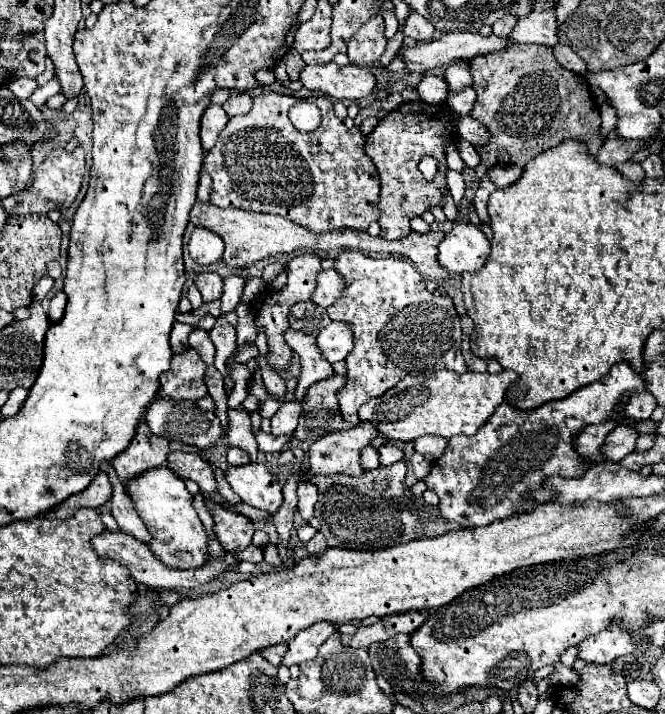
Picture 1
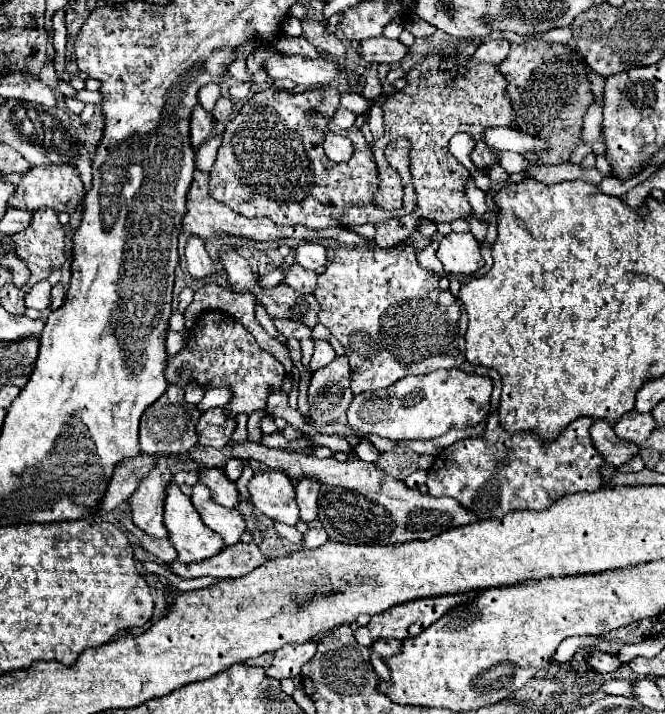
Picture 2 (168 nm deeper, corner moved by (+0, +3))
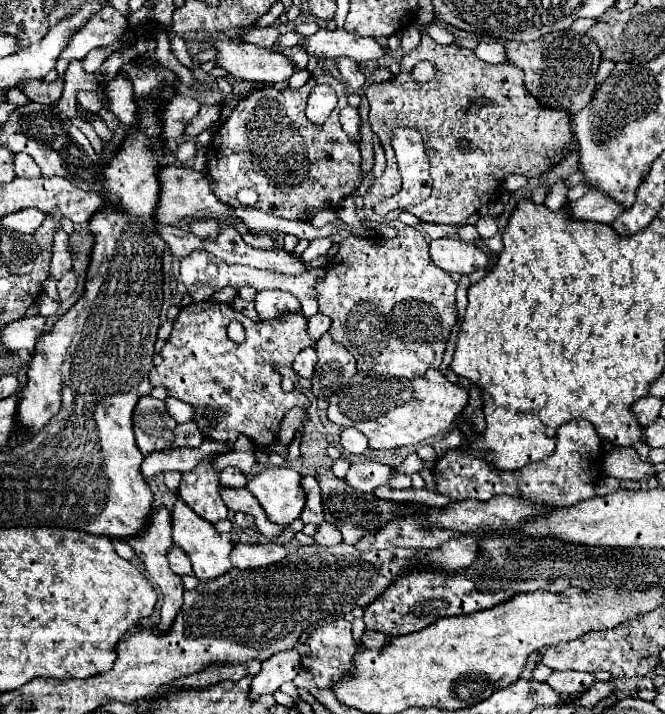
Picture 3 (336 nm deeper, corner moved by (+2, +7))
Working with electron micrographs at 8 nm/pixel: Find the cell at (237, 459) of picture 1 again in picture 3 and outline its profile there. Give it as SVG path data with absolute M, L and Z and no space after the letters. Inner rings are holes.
M227 467L227 469L221 471L221 481L219 481L221 487L237 489L237 487L245 487L245 483L247 483L247 479L245 479L245 475L241 475L239 469L235 469L235 467Z

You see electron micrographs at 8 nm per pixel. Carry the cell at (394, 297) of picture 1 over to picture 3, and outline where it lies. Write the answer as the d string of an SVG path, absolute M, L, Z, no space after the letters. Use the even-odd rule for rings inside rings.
M405 227L395 239L345 237L341 241L337 255L327 265L325 279L317 285L317 299L319 311L333 319L329 333L357 359L357 369L373 369L381 375L407 379L423 375L431 367L439 369L449 333L457 323L457 283L449 277L449 273L435 269L429 261L427 249L429 245L421 231L413 227Z

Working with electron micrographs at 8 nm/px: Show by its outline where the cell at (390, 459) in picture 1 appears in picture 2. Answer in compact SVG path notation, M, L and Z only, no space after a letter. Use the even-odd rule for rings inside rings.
M361 441L361 443L355 447L355 455L357 455L361 461L375 463L381 453L375 449L375 445L373 445L371 441Z

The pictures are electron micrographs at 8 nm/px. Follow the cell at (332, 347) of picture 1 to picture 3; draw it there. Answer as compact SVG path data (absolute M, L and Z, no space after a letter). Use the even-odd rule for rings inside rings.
M311 347L311 349L301 351L301 353L295 357L295 361L293 361L293 369L295 369L295 373L297 373L299 377L303 377L303 379L311 379L315 363L317 363L317 353L315 353L315 347Z

